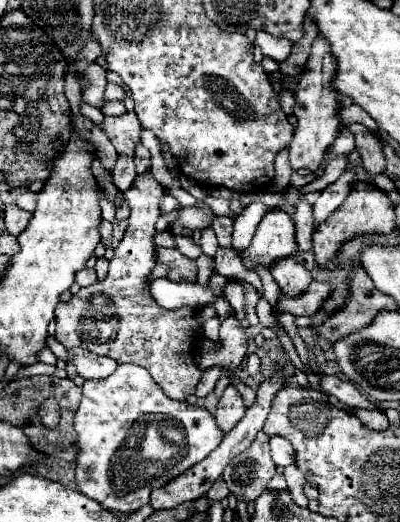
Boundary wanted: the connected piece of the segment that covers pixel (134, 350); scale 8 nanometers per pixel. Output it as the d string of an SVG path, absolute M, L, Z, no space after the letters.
M151 173L137 177L137 181L133 183L131 189L127 189L125 199L131 207L131 227L125 231L125 237L121 239L121 243L115 247L115 255L109 261L109 273L105 279L81 289L77 295L73 295L67 303L59 303L55 309L55 327L57 327L57 341L67 347L83 347L95 355L105 355L115 359L117 363L135 363L145 367L155 381L163 387L165 395L177 399L177 401L185 401L189 395L195 393L195 385L201 377L201 369L195 363L193 357L193 343L199 341L199 329L201 329L201 321L195 309L191 307L181 307L181 309L161 309L157 305L157 301L153 301L151 295L151 271L157 265L157 245L153 235L155 231L155 221L159 219L161 211L159 211L159 203L163 199L163 187L151 177Z

